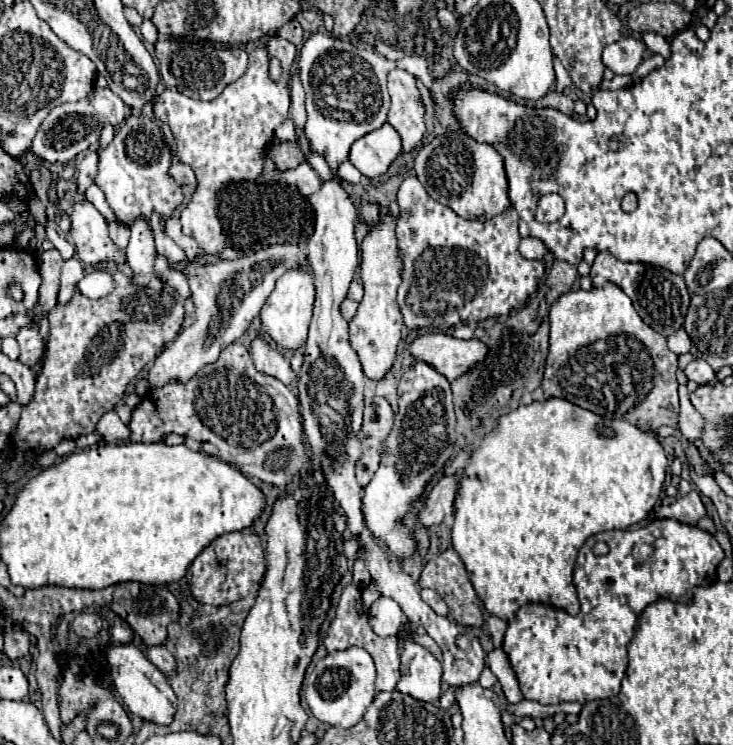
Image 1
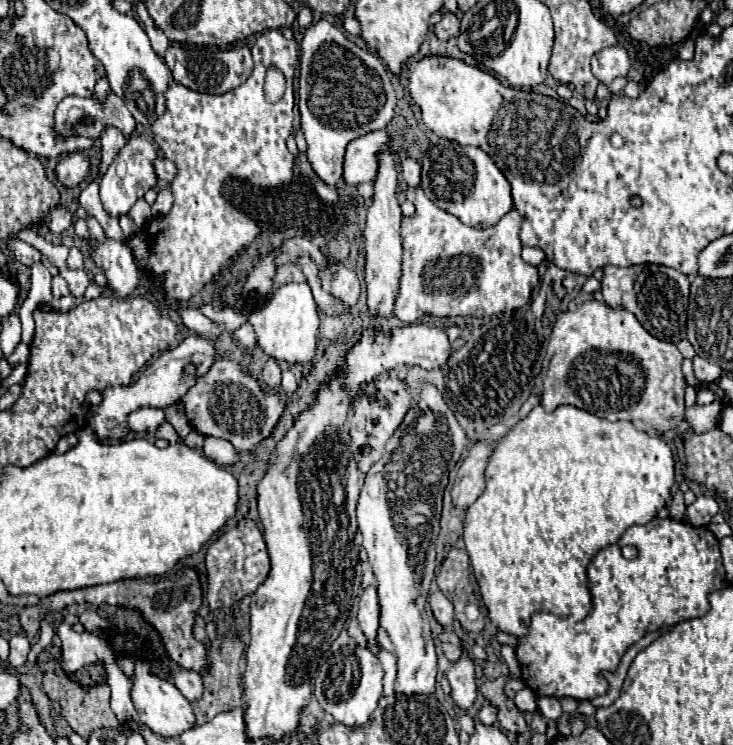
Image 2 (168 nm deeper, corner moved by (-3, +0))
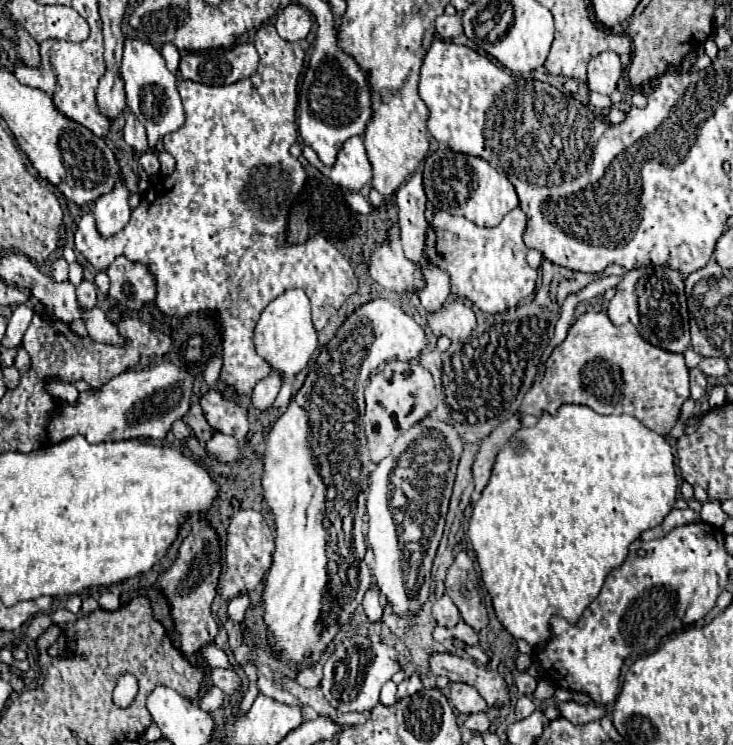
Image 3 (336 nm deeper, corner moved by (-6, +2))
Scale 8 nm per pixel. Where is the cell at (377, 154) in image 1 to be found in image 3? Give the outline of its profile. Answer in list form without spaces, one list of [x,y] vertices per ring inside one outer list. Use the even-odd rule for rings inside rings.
[[[351,137],[351,141],[341,147],[333,167],[323,165],[311,147],[303,147],[303,155],[327,179],[343,189],[359,191],[371,181],[371,163],[367,159],[367,151],[363,149],[363,137]]]

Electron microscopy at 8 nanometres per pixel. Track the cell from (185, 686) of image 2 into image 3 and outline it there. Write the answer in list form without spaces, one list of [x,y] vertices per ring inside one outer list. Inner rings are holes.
[[[215,685],[207,687],[205,693],[203,693],[201,699],[199,699],[199,707],[201,707],[203,711],[209,711],[209,713],[221,709],[223,703],[225,703],[225,693],[223,693],[219,687],[215,687]]]

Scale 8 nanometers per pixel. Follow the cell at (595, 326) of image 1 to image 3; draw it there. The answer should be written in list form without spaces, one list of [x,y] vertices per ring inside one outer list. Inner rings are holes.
[[[589,311],[573,323],[573,327],[567,333],[567,339],[559,347],[553,349],[553,353],[545,365],[543,383],[533,385],[529,389],[519,413],[521,415],[529,413],[535,417],[541,417],[543,411],[547,411],[547,413],[555,415],[561,405],[579,403],[579,405],[591,407],[593,411],[597,411],[601,415],[629,413],[629,415],[637,417],[641,423],[645,423],[649,429],[653,429],[655,433],[667,435],[675,427],[675,423],[679,419],[679,409],[687,399],[689,399],[689,369],[685,367],[683,355],[667,353],[667,351],[643,341],[643,337],[639,337],[639,331],[631,323],[613,325],[605,313]]]

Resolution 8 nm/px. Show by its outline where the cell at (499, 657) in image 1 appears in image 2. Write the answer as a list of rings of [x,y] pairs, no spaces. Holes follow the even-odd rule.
[[[522,687],[522,689],[516,693],[514,703],[516,703],[516,707],[518,707],[522,713],[534,713],[534,711],[536,711],[536,695],[534,695],[534,691],[530,691],[528,687]]]

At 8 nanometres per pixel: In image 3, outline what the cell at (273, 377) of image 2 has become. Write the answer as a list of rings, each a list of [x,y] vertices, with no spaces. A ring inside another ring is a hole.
[[[273,371],[269,377],[265,377],[263,381],[259,381],[255,385],[255,389],[251,393],[251,405],[253,405],[253,409],[267,411],[273,405],[279,389],[281,389],[281,375]]]

